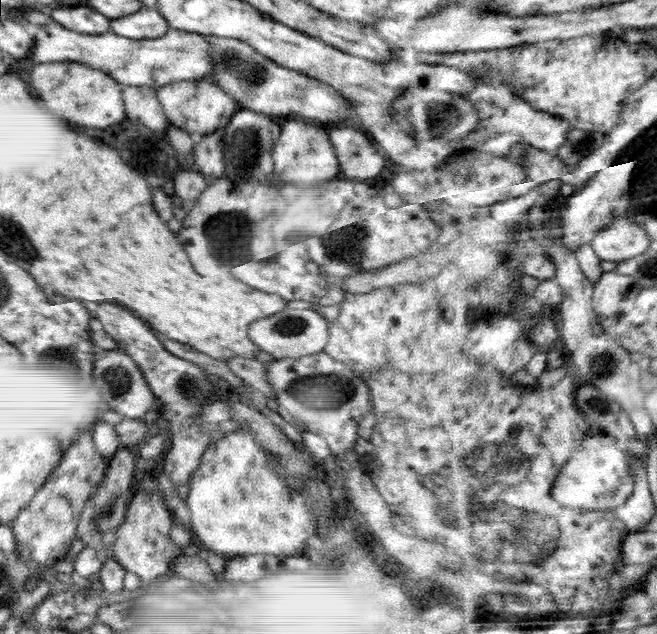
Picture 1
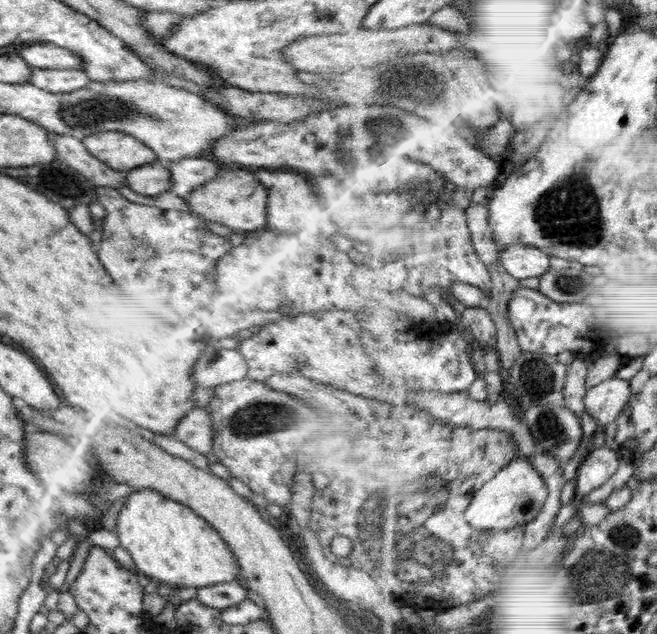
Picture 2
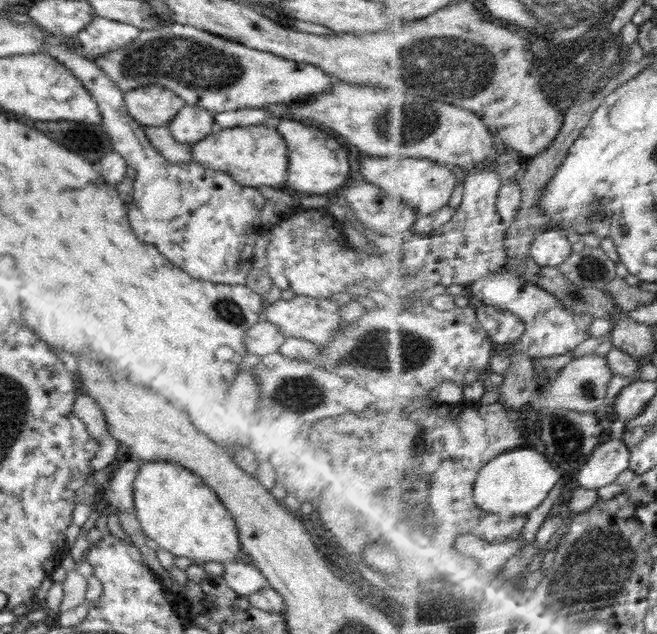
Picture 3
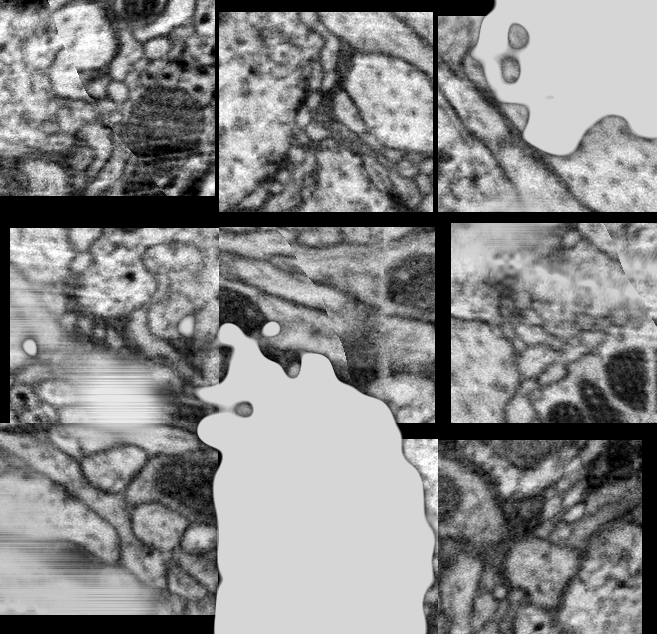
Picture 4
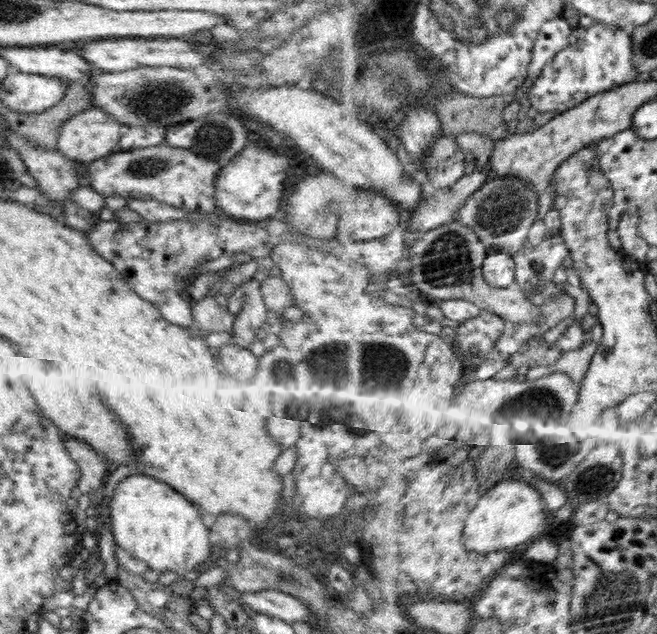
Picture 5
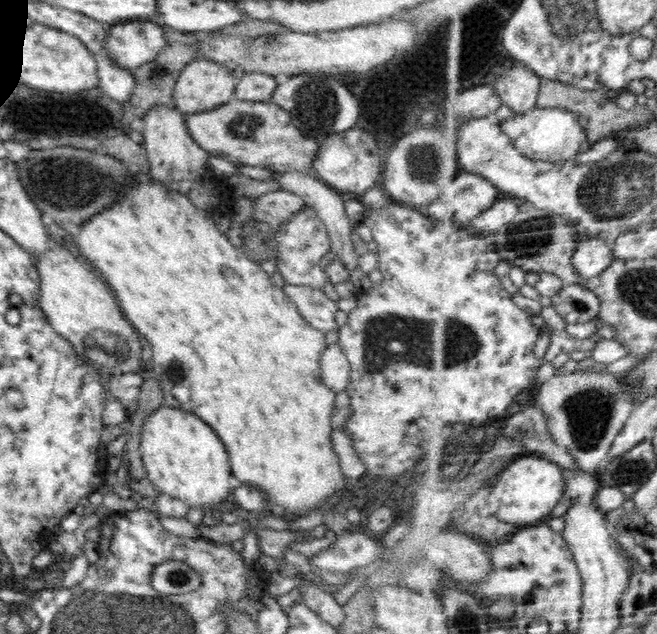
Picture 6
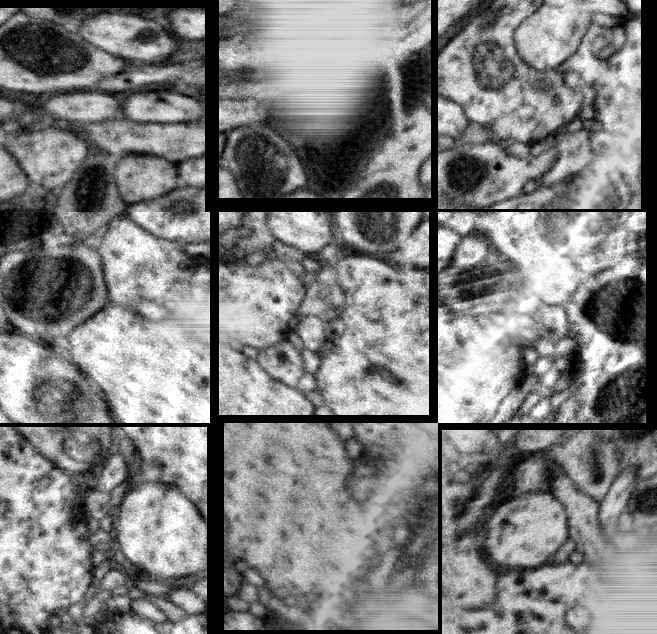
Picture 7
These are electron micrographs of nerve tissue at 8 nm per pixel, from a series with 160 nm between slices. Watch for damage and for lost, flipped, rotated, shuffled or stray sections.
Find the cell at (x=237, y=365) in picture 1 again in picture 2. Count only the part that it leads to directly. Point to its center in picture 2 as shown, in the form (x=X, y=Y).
(x=196, y=430)

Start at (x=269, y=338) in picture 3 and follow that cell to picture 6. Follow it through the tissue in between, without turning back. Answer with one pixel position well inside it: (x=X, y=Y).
(x=327, y=205)

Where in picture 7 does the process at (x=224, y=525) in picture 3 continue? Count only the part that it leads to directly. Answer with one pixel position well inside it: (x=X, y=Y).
(x=161, y=532)

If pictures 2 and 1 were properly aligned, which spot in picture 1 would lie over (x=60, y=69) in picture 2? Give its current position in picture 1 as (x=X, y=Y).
(x=143, y=17)

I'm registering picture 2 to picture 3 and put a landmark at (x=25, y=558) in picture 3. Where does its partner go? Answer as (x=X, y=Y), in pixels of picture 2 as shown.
(x=2, y=586)

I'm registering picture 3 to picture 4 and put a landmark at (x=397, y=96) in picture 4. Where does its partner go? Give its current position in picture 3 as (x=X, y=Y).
(x=176, y=495)

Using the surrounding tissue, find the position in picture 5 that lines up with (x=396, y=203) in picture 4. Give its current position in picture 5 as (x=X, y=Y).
(x=167, y=633)

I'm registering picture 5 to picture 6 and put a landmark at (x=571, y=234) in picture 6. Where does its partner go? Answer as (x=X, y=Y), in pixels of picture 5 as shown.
(x=470, y=254)

